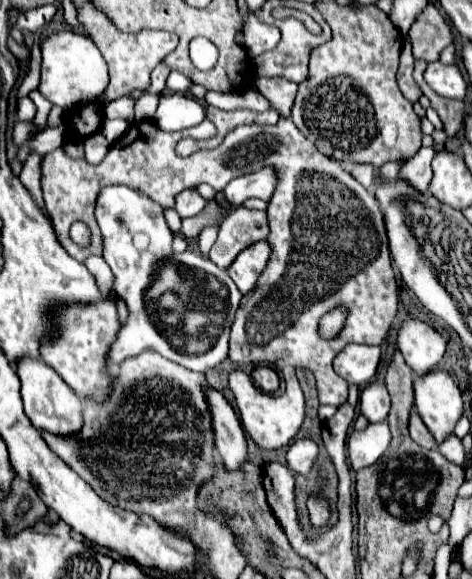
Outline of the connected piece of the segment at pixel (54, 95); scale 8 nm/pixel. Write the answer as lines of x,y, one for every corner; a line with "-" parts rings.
66,30
42,40
40,50
42,50
42,78
40,78
38,92
48,102
64,110
70,110
78,104
104,100
104,92
110,80
108,66
92,40

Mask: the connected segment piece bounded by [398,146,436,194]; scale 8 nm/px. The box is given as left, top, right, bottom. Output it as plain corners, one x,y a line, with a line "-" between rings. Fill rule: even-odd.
420,148
416,152
416,156
412,156
410,160
406,160
406,166
400,168
398,178
402,178
404,182
408,182
412,188
416,188
420,194
428,192
428,184
432,180
432,168
430,162
434,158
434,148

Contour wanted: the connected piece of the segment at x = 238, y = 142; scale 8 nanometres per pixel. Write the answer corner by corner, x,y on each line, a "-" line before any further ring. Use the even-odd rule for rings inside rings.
280,118
274,126
238,126
226,134
224,142
212,150
200,150
192,156
178,156
174,152
174,146
180,138
204,138
206,136
206,122
200,122
194,128
182,130
182,132
162,132
154,120
144,122
132,122
126,136
116,140
104,162
100,166
92,166
86,160
70,160
64,156
62,148
50,152
42,160
42,192
44,192
44,204
46,210
54,222
56,234
60,244
68,250
70,256
84,262
88,256
96,254
102,256
102,234
94,218
94,200
98,192
110,184
126,184
138,194
146,194
154,198
164,208
174,206
174,196
186,188
196,188
198,184
210,184
220,178
220,172
238,172
248,168
252,162
260,162
266,166
274,166
278,170
278,186
268,202
268,226
270,236
268,242
272,246
272,256
266,266
266,270
260,274
254,290
250,290
242,302
240,310
236,314
236,320
232,324
230,334
230,360
232,362
244,362
244,364
272,364
282,370
282,374
292,376
294,368
308,368
316,376
316,388
320,404
330,406
342,406
348,398
348,382
342,380
334,368
332,360
338,350
342,350
348,344
382,344
394,318
398,312
398,286
392,270
392,256
388,248
386,238
386,226
382,218
382,210
378,206
378,200
370,190
366,190
362,184
356,182
356,178
346,172
336,160
330,160
328,156
320,154
316,146
302,136
302,132
294,126
290,118
-
72,222
84,222
92,232
92,244
88,248
72,246
72,240
68,236
68,228
-
344,306
348,310
344,328
334,338
324,338
320,334
320,320
334,308

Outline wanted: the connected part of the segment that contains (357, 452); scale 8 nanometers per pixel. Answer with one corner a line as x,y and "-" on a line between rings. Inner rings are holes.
388,422
368,424
362,432
352,432
348,438
348,460
352,468
372,466
388,448
390,444
390,430

